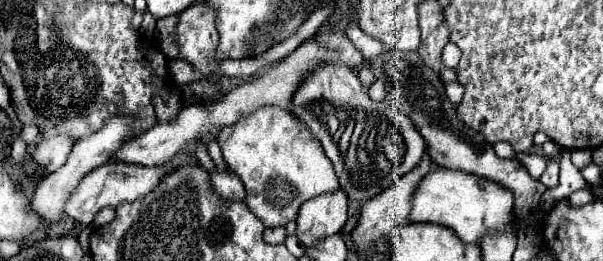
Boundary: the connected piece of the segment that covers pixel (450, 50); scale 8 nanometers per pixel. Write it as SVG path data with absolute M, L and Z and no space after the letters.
M455 44L443 48L443 64L445 64L445 66L455 68L457 62L459 62L459 58L461 58L461 50L459 50Z

